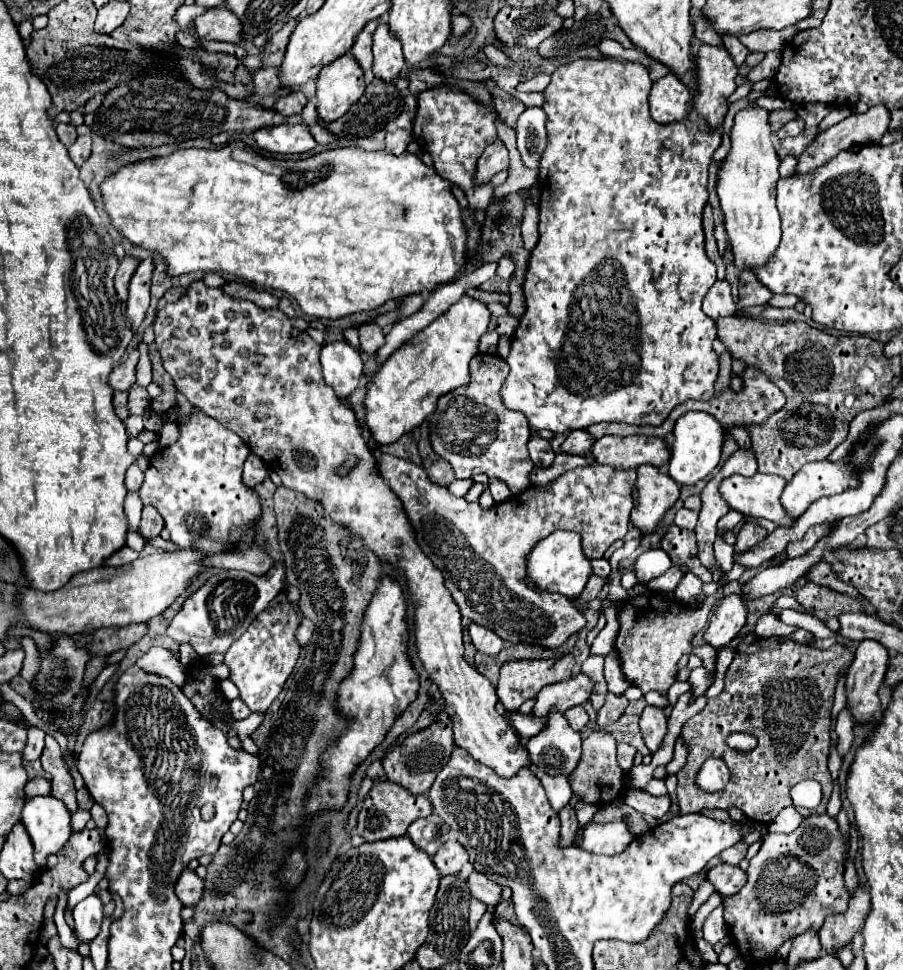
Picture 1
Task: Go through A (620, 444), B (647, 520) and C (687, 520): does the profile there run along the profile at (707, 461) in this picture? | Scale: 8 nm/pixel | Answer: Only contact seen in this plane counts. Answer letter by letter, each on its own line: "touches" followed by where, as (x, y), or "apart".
A: touches (670, 455)
B: touches (672, 478)
C: apart

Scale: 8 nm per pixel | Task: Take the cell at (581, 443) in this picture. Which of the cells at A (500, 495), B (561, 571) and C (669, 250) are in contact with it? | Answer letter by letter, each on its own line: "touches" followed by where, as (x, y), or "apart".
A: apart
B: apart
C: touches (578, 428)

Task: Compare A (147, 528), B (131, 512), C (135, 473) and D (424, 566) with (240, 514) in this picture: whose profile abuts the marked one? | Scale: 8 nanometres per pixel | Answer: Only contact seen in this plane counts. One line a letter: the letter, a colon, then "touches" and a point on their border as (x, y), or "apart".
A: touches (156, 511)
B: touches (140, 499)
C: touches (141, 483)
D: touches (224, 427)

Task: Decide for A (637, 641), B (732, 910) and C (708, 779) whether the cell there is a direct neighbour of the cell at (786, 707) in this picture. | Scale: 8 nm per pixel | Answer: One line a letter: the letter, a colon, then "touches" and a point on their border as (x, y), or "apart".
A: apart
B: touches (814, 813)
C: touches (699, 771)

